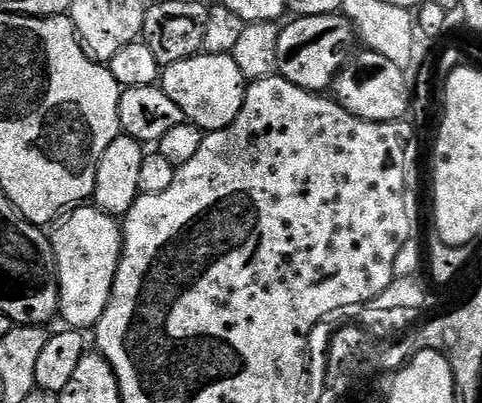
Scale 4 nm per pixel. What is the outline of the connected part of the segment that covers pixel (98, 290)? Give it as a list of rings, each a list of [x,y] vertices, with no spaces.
[[[91,204],[72,209],[54,230],[50,240],[59,273],[59,314],[68,327],[86,331],[99,323],[109,304],[113,280],[123,255],[123,232],[116,219]]]

